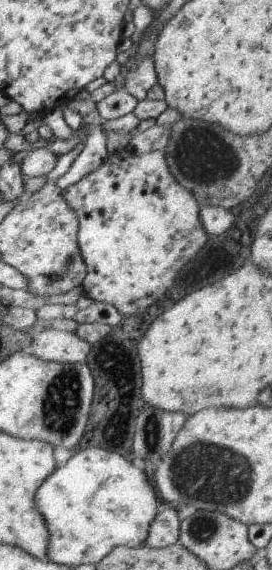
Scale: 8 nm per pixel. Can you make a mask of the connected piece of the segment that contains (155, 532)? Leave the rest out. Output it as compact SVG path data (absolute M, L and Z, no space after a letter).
M158 502L157 513L150 523L144 544L157 549L178 543L180 534L180 521L177 520L175 507L169 503Z

